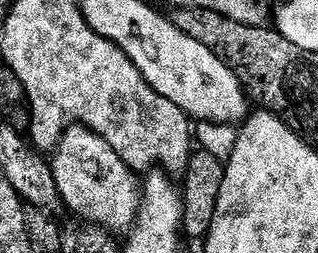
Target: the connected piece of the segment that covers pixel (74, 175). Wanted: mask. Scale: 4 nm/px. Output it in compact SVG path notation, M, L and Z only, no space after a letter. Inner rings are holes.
M73 125L63 134L57 152L51 161L51 170L57 179L59 196L84 222L98 225L112 234L126 234L134 226L143 204L141 181L136 170L129 168L109 147L109 143L84 125Z

